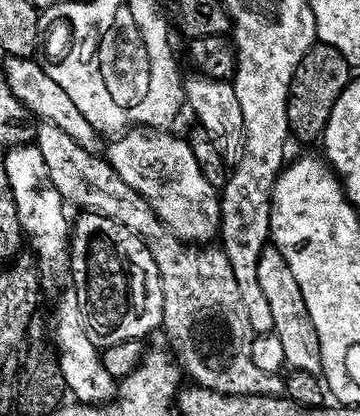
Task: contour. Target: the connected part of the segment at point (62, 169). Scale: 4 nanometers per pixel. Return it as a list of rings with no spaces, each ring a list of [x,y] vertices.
[[[42,121],[37,124],[34,143],[46,161],[50,179],[54,187],[58,189],[62,200],[71,206],[72,204],[80,206],[80,209],[85,212],[104,215],[107,219],[121,223],[126,229],[139,235],[150,249],[158,265],[162,285],[162,313],[164,314],[162,331],[168,334],[173,347],[171,350],[180,351],[178,362],[186,372],[187,378],[189,375],[192,378],[189,380],[195,381],[199,386],[227,395],[284,395],[285,380],[279,374],[271,375],[258,369],[258,365],[254,365],[252,356],[254,332],[250,321],[246,321],[246,309],[242,309],[242,293],[238,293],[238,281],[234,281],[234,269],[230,269],[230,261],[223,249],[216,245],[189,245],[183,239],[179,239],[157,219],[154,209],[143,196],[130,185],[126,185],[122,177],[118,177],[116,170],[108,164],[107,158],[82,149],[72,137],[67,136],[53,123]]]

